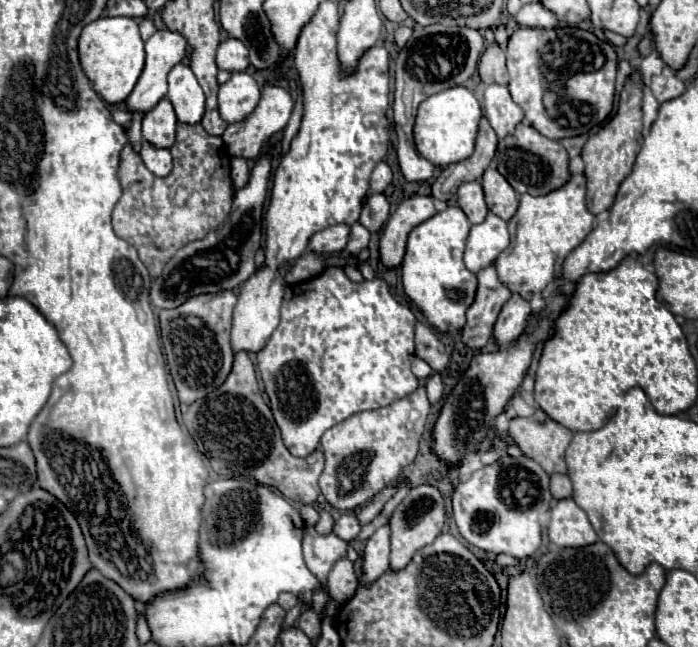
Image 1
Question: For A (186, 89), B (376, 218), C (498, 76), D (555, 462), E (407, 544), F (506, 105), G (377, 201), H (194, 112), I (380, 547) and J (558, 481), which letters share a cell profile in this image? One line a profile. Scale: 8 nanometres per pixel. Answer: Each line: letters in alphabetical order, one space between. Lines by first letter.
A H
B G
C
D
E
F
I
J

